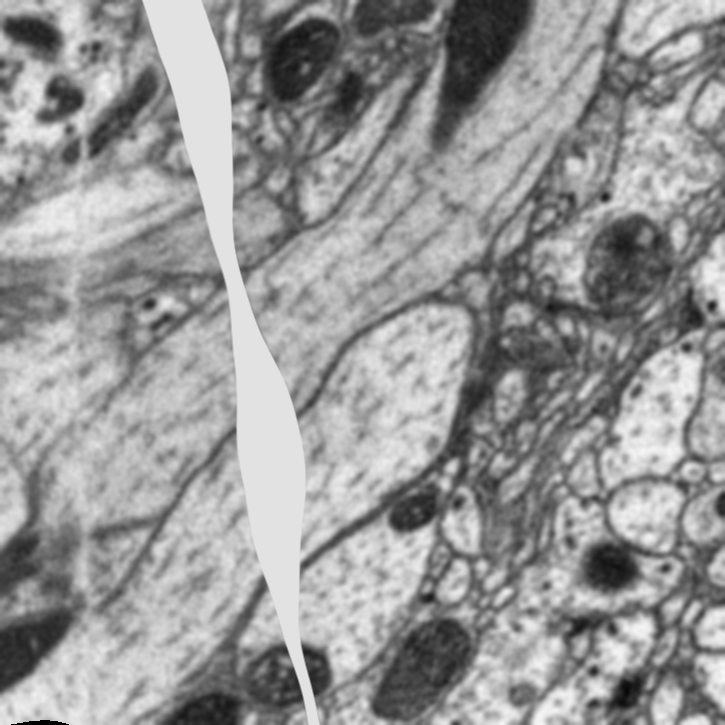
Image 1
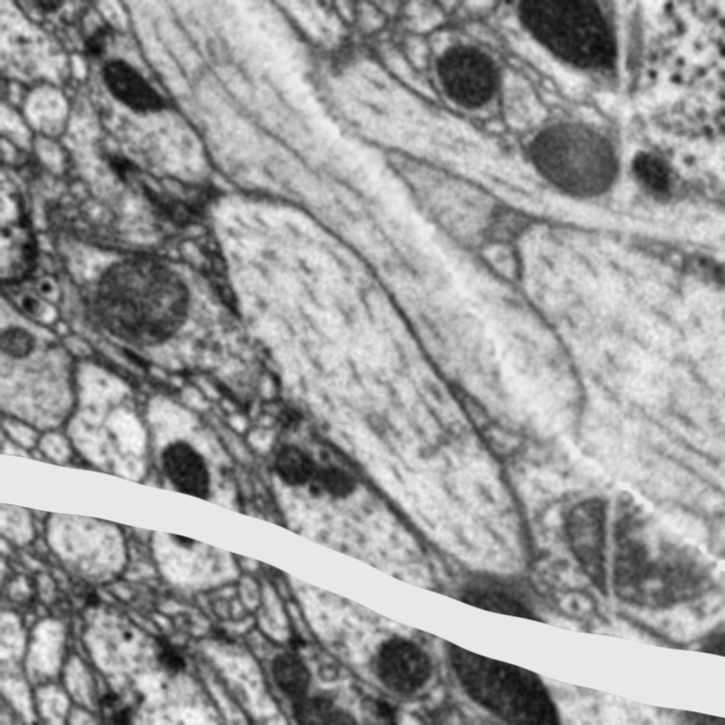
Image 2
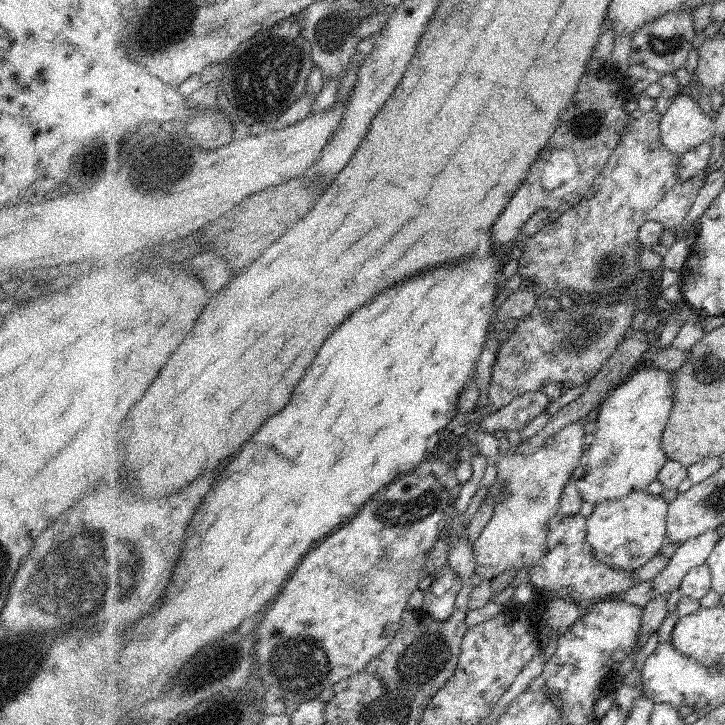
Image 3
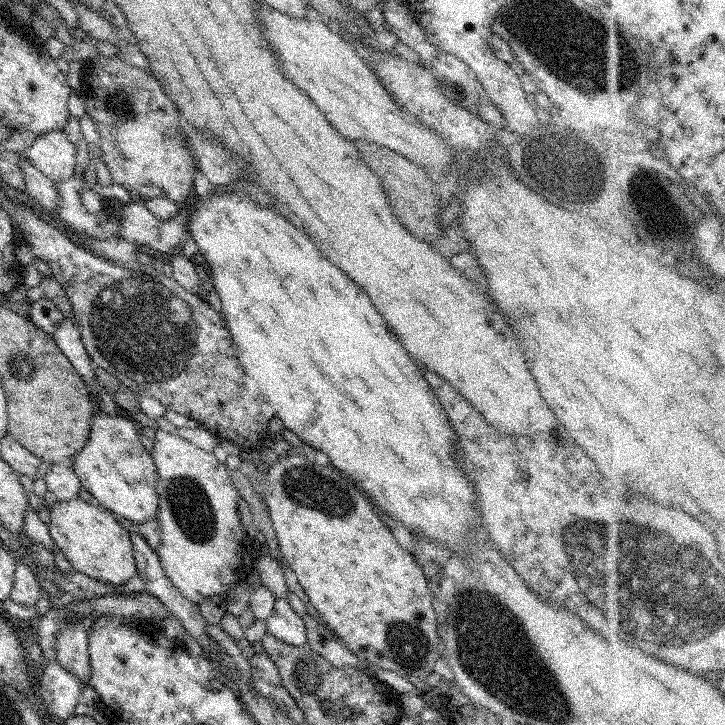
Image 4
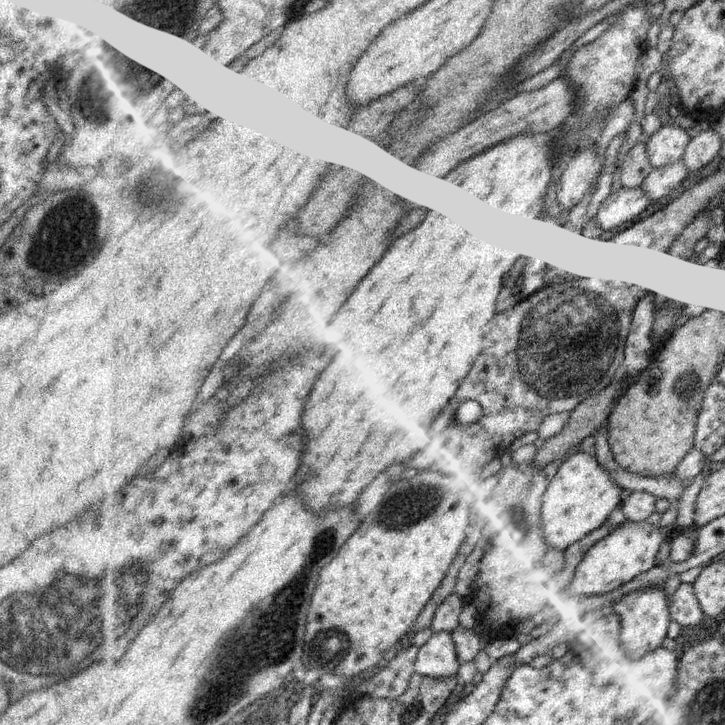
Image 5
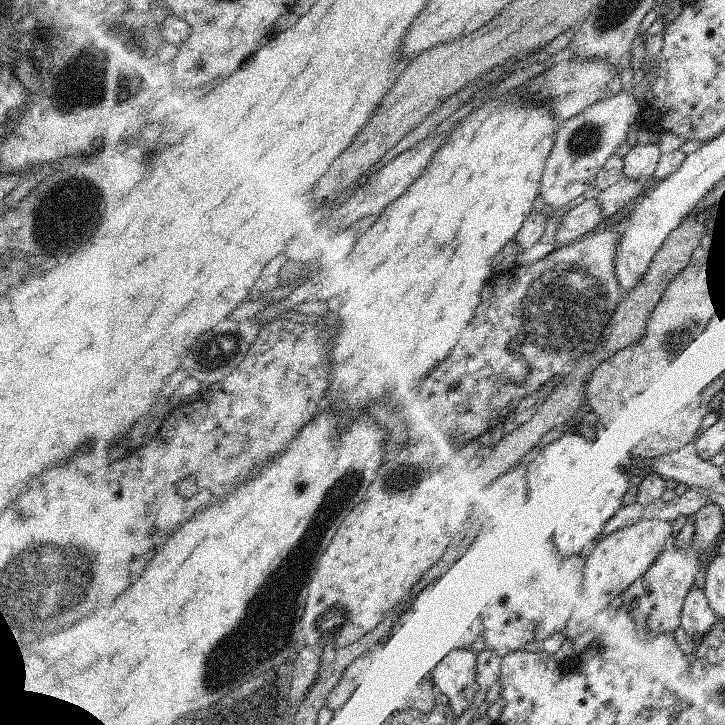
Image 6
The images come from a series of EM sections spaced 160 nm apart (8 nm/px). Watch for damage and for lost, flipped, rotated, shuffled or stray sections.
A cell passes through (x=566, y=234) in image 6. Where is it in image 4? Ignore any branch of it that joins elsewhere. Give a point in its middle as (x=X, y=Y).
(x=97, y=226)

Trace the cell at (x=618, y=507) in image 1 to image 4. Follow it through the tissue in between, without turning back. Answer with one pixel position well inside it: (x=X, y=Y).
(x=91, y=539)

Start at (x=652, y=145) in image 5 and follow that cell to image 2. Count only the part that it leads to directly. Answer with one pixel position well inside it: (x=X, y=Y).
(x=44, y=109)

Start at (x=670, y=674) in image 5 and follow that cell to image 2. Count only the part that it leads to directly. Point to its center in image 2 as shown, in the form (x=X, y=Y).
(x=51, y=703)

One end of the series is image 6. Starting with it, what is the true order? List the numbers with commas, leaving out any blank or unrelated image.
6, 5, 4, 2, 3, 1

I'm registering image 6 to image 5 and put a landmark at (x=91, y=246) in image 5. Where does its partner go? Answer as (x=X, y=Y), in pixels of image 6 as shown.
(x=89, y=223)

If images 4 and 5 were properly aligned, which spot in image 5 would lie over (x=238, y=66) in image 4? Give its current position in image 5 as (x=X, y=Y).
(x=483, y=49)

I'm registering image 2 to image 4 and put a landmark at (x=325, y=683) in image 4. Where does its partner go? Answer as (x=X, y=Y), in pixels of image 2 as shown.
(x=314, y=694)

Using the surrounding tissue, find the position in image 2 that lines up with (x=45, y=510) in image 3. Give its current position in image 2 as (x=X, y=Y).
(x=687, y=504)

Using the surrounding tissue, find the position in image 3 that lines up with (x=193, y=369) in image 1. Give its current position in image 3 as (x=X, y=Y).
(x=218, y=364)

